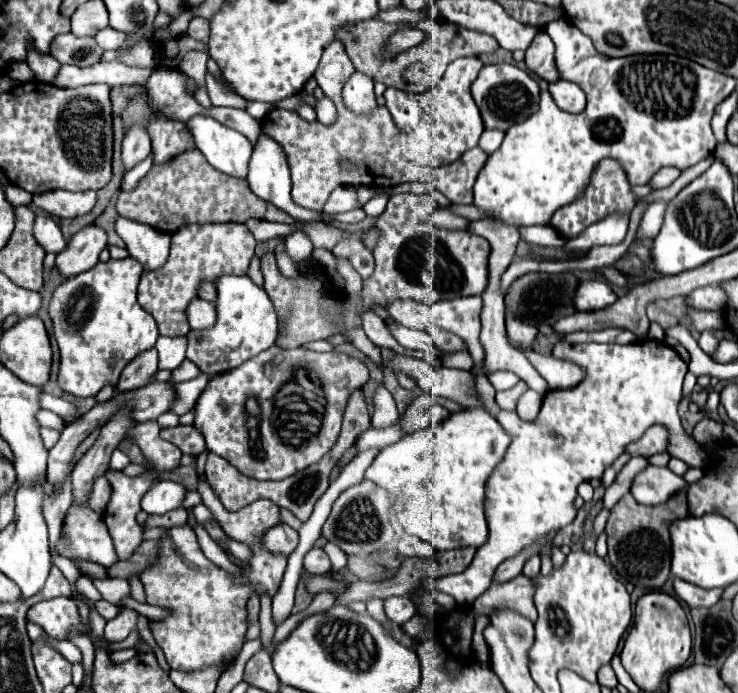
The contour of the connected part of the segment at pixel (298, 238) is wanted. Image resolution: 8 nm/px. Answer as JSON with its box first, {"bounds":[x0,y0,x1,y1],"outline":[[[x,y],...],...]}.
{"bounds":[284,233,312,263],"outline":[[[292,233],[284,239],[284,247],[286,247],[286,253],[288,257],[294,261],[294,263],[300,263],[302,259],[310,257],[312,255],[312,241],[306,233]]]}

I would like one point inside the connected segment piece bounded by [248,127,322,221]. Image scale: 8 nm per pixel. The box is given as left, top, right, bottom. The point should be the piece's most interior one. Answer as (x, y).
(269, 177)

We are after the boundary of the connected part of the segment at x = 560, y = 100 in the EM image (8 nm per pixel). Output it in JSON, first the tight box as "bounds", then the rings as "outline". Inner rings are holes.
{"bounds":[550,81,586,113],"outline":[[[570,81],[550,83],[550,93],[556,105],[568,113],[582,113],[586,107],[586,95],[576,83]]]}

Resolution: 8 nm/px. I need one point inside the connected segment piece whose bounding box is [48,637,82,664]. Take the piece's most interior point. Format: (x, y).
(68, 649)

